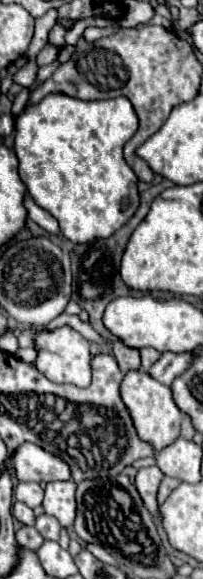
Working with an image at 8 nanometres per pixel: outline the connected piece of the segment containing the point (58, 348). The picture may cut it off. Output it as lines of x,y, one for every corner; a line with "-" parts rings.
59,327
55,331
43,331
35,339
39,351
35,367
53,383
71,383
77,387
89,387
91,383
91,353
89,341
71,327

